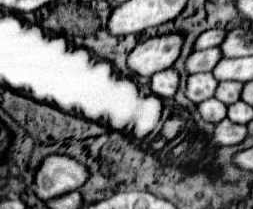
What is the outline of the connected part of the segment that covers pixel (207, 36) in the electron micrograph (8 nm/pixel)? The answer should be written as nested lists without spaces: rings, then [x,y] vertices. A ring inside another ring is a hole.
[[[207,30],[203,32],[197,42],[195,42],[195,50],[199,48],[211,48],[211,46],[219,46],[227,36],[227,30]]]

